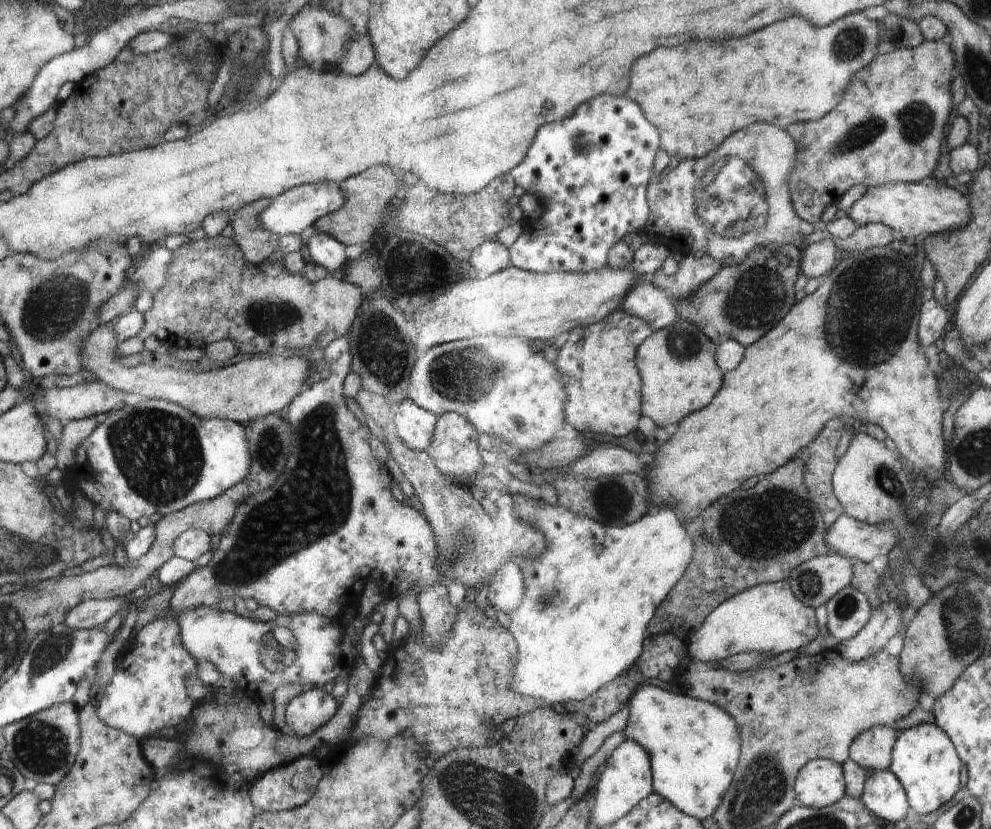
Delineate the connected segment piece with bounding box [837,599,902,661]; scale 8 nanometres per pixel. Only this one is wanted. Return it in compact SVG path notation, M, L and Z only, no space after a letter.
M893 599L874 608L866 626L838 646L840 654L849 661L861 661L882 650L888 640L898 634L902 624L902 610L897 603L898 600Z

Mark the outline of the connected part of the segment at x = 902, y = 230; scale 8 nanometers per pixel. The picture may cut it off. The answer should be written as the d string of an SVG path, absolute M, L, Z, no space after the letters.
M890 183L870 187L852 204L847 215L856 226L882 223L898 230L900 239L910 241L920 234L948 233L965 228L972 221L972 208L965 190L956 190L946 184Z

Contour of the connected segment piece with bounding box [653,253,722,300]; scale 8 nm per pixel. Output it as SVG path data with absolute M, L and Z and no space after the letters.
M674 254L678 261L677 271L668 276L661 268L653 276L654 284L667 292L676 300L691 295L702 283L713 277L720 269L721 264L712 256L694 256Z

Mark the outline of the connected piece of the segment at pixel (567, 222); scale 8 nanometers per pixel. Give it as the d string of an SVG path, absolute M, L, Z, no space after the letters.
M602 94L582 104L572 117L542 125L542 134L530 150L530 158L510 174L527 193L537 195L546 208L539 219L524 219L523 232L509 247L515 267L533 272L587 273L608 266L608 250L626 234L642 228L648 220L646 184L658 152L658 129L634 99Z

